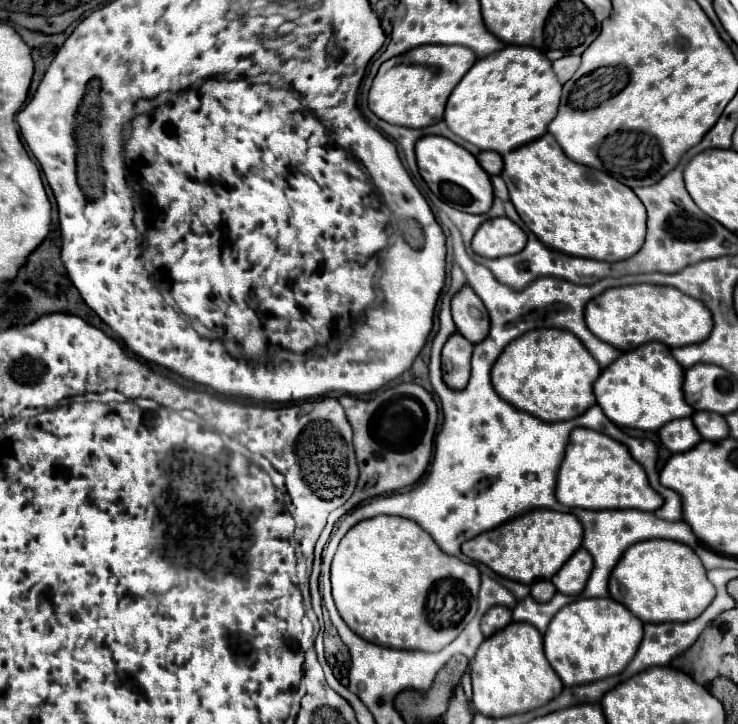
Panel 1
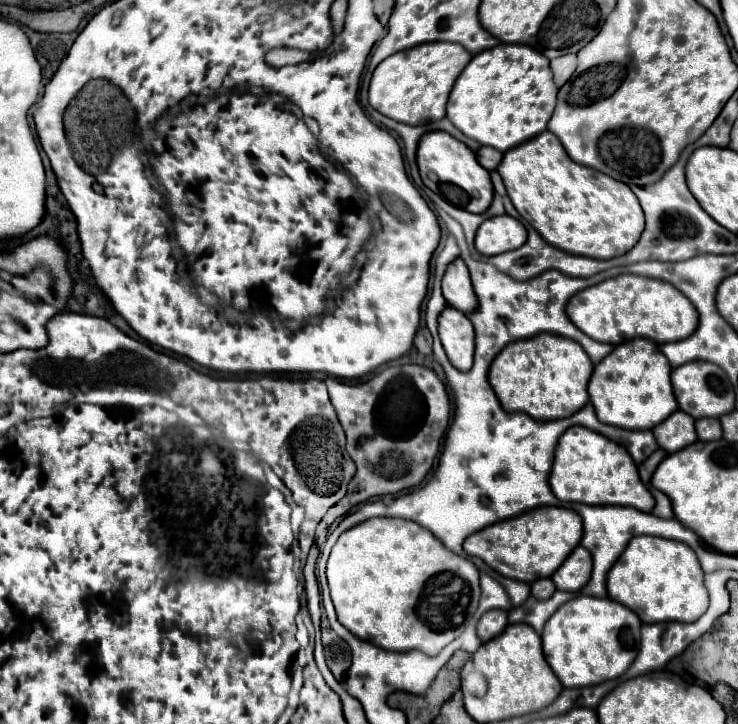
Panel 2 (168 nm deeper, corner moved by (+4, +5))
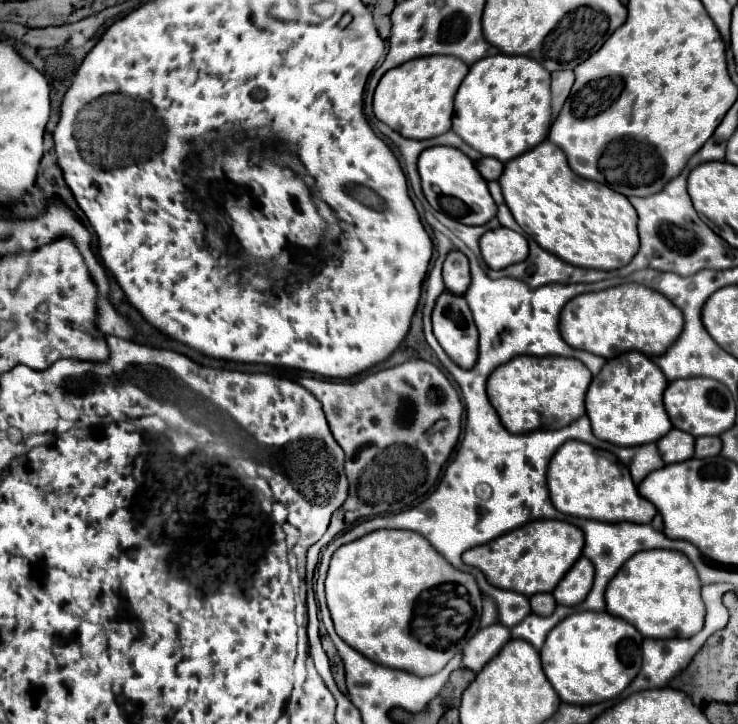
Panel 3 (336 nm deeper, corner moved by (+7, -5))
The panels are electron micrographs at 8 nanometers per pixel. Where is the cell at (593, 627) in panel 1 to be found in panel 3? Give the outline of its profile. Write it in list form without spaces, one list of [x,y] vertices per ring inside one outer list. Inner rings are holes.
[[[575,612],[561,620],[541,650],[545,676],[567,704],[599,704],[619,696],[641,670],[643,636],[623,618],[607,612]]]

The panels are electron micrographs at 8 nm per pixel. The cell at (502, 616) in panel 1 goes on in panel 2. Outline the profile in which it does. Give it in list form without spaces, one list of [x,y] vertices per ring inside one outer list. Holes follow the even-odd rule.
[[[490,610],[478,622],[478,636],[482,642],[498,636],[508,624],[508,616],[504,610]]]

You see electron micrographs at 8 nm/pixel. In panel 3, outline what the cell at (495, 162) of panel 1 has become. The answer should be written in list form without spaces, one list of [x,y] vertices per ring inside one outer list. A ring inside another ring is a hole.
[[[481,158],[477,160],[477,170],[485,180],[497,180],[503,172],[503,162],[499,162],[497,158]]]

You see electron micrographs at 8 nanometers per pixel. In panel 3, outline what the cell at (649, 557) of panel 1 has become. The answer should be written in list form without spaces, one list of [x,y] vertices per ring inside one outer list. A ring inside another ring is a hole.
[[[645,550],[629,558],[609,582],[605,602],[609,614],[637,626],[645,638],[689,638],[705,622],[699,576],[689,558],[675,550]]]

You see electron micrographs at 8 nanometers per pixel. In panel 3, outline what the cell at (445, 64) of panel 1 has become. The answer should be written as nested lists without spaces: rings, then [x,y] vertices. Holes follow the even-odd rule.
[[[423,56],[409,60],[381,78],[373,98],[373,112],[389,128],[405,134],[405,138],[427,140],[441,136],[451,130],[453,98],[467,70],[469,66],[455,56]]]

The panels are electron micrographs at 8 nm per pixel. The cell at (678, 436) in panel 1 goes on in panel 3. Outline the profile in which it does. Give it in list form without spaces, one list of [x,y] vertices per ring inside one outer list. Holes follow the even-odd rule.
[[[669,430],[669,434],[665,434],[659,442],[659,452],[665,464],[675,464],[675,462],[683,462],[689,460],[693,456],[693,446],[695,446],[695,438],[691,434],[685,434],[683,430]]]

